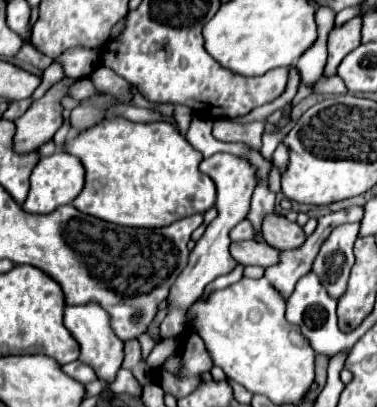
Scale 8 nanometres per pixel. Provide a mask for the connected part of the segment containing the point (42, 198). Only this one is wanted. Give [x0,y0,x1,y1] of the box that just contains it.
[23,150,85,214]

